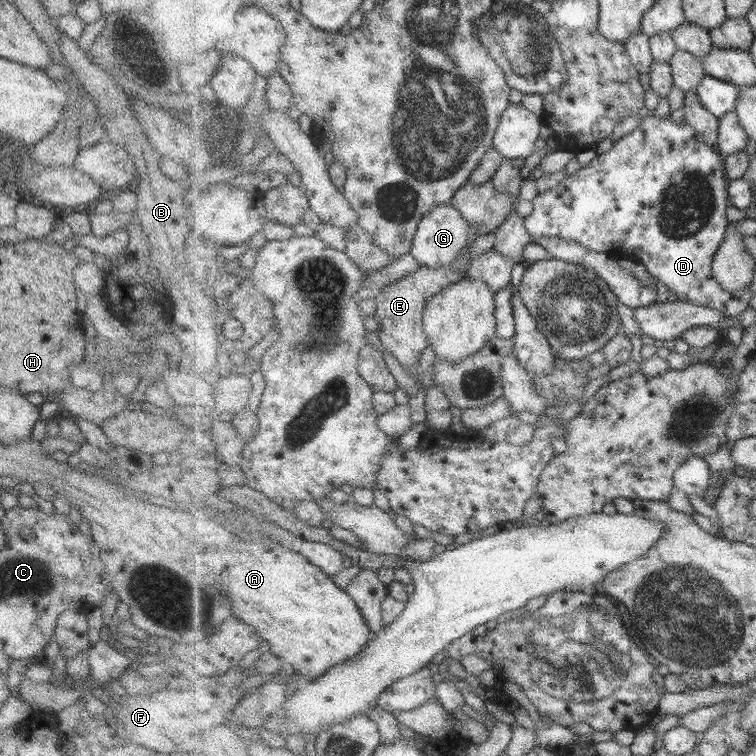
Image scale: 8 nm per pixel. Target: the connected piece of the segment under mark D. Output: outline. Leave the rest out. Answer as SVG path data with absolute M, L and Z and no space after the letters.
M649 112L647 116L642 117L636 128L630 133L623 135L618 139L612 147L597 155L595 160L587 166L580 167L580 169L565 177L563 182L556 184L550 188L546 193L540 193L534 201L533 210L531 214L524 218L527 230L530 232L532 240L539 240L539 238L561 238L561 240L573 240L579 242L583 246L587 246L596 250L597 252L619 252L619 254L629 254L629 256L637 256L640 261L645 263L650 274L656 279L665 284L670 292L674 294L681 301L691 301L695 304L716 308L721 312L727 311L733 317L740 317L741 313L749 308L751 302L751 286L743 287L734 293L725 290L722 284L715 280L714 272L712 271L712 262L718 248L725 240L728 226L727 208L729 208L729 182L728 176L725 176L725 164L721 160L721 154L715 152L715 146L709 144L703 136L699 134L698 128L690 125L686 120L674 122L670 117L660 117L655 112Z

